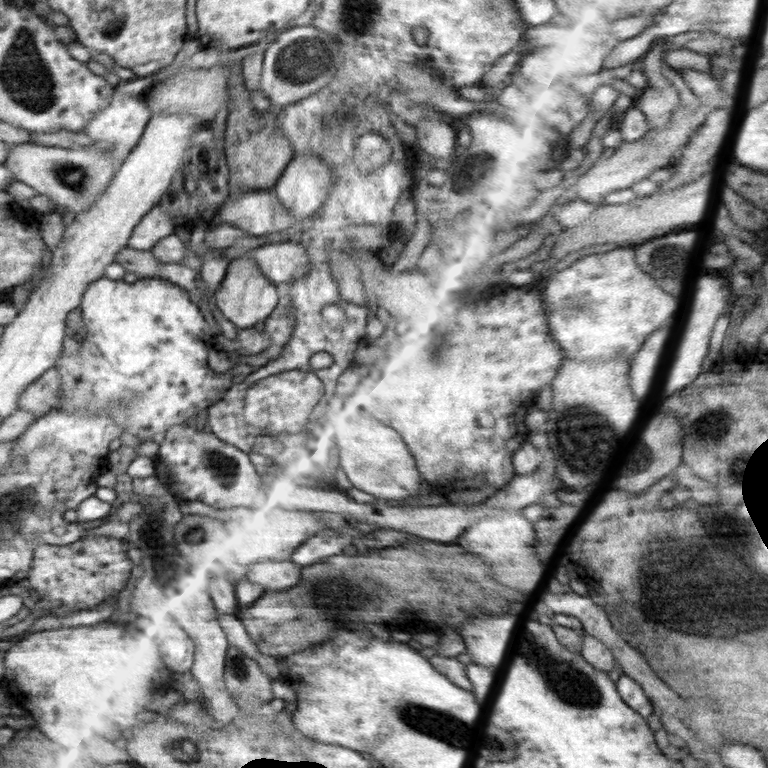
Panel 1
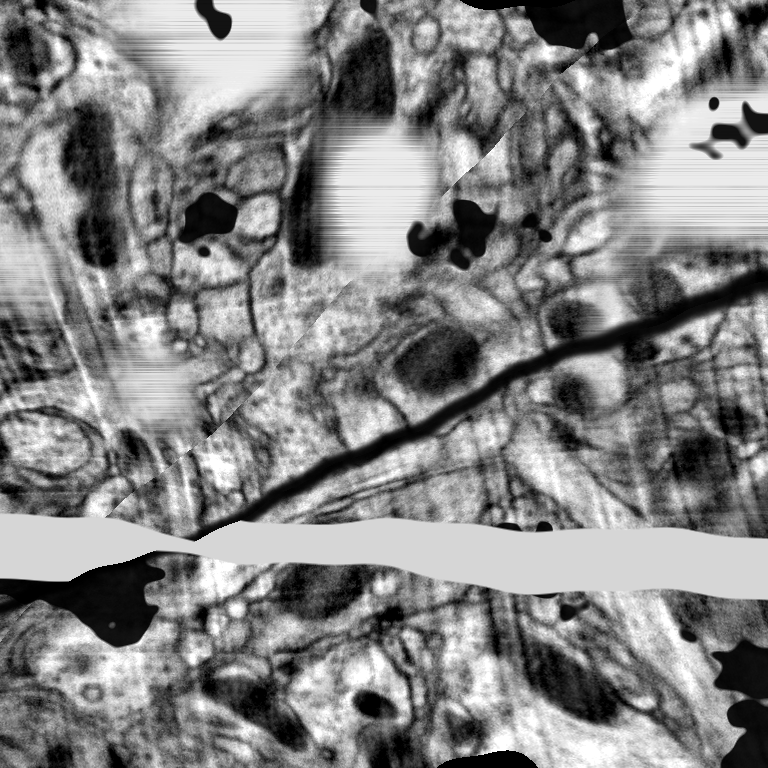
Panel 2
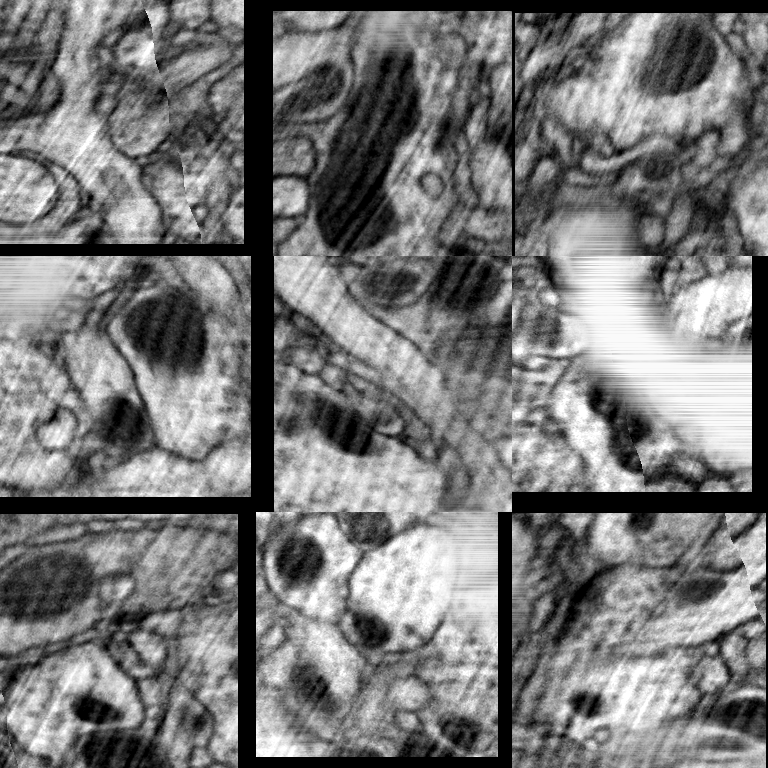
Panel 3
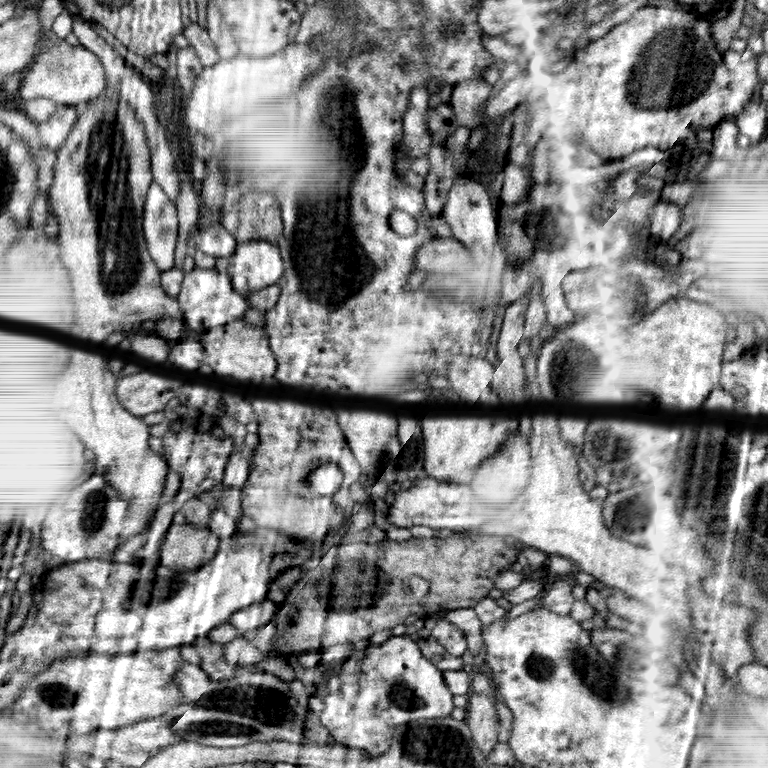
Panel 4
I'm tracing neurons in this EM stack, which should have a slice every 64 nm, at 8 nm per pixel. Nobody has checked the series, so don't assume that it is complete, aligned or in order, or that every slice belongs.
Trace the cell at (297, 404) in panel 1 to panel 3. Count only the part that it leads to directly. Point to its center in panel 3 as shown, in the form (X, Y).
(26, 383)

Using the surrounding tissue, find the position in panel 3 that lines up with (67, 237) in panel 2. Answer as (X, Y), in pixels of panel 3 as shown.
(595, 448)

